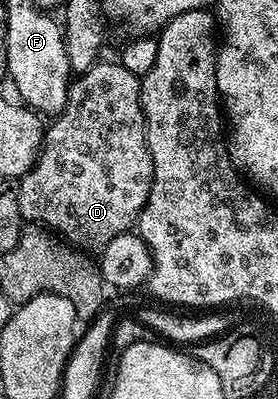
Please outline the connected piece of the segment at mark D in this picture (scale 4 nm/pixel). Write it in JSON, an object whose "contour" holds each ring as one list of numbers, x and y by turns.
{"contour":[[96,61,72,82,65,109,50,120,39,156,17,183,24,220,58,233,87,253,100,253,113,237,130,232,138,224,153,185,154,165,141,109,140,76,129,73,122,62,103,62]]}

